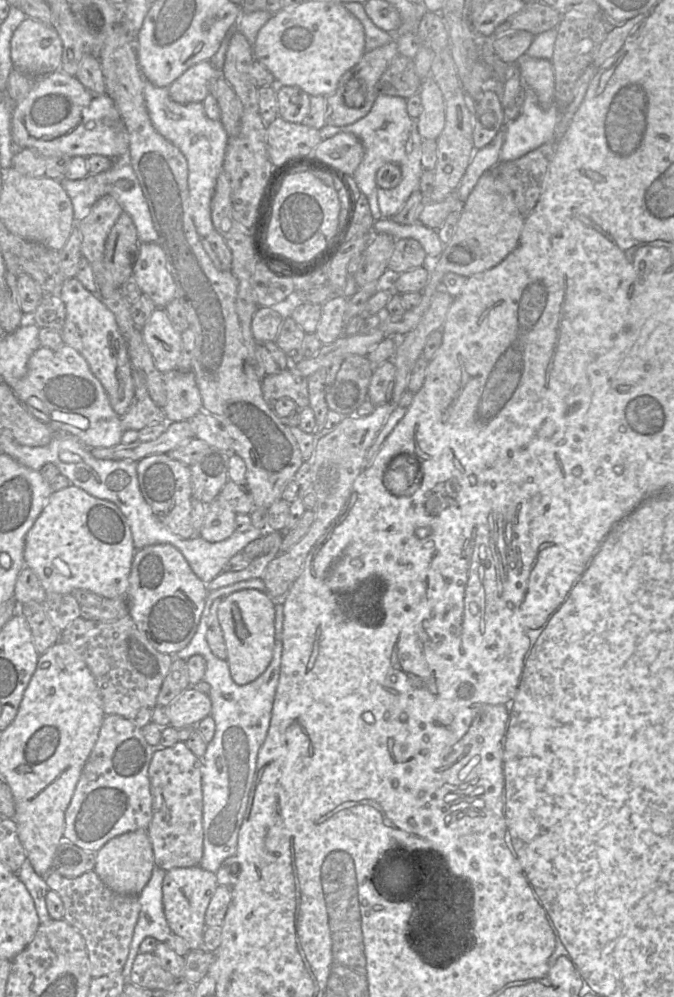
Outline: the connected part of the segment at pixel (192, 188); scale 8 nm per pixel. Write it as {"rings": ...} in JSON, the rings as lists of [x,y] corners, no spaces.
{"rings":[[[146,79],[144,84],[146,107],[153,127],[176,146],[187,160],[190,214],[197,233],[201,238],[206,238],[215,230],[211,217],[211,201],[218,176],[223,171],[229,137],[220,120],[207,117],[202,102],[181,105],[171,100],[168,88],[157,87]]]}

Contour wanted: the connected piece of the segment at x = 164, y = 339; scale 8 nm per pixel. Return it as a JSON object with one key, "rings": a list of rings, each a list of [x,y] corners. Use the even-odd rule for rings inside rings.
{"rings":[[[164,308],[153,311],[141,334],[155,367],[161,373],[175,370],[182,351],[182,333],[173,327]]]}

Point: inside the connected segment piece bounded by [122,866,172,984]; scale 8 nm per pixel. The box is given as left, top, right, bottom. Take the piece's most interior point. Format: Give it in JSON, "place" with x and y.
{"place":[151,922]}

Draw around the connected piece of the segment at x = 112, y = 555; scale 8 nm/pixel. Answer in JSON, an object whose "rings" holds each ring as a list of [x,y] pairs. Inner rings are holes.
{"rings":[[[71,484],[52,492],[26,534],[24,561],[37,575],[46,593],[71,594],[76,589],[83,589],[103,598],[117,598],[126,597],[135,552],[131,529],[120,509],[113,502],[93,497]]]}

